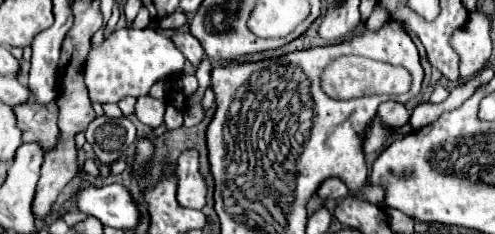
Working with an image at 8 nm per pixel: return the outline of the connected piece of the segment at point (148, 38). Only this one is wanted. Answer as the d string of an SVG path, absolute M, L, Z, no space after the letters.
M116 28L108 32L102 42L92 44L86 56L84 76L90 100L98 104L118 104L126 96L132 98L146 96L158 80L168 78L174 72L180 72L184 62L186 58L182 56L180 50L176 50L168 36L154 32L150 28L146 30Z

